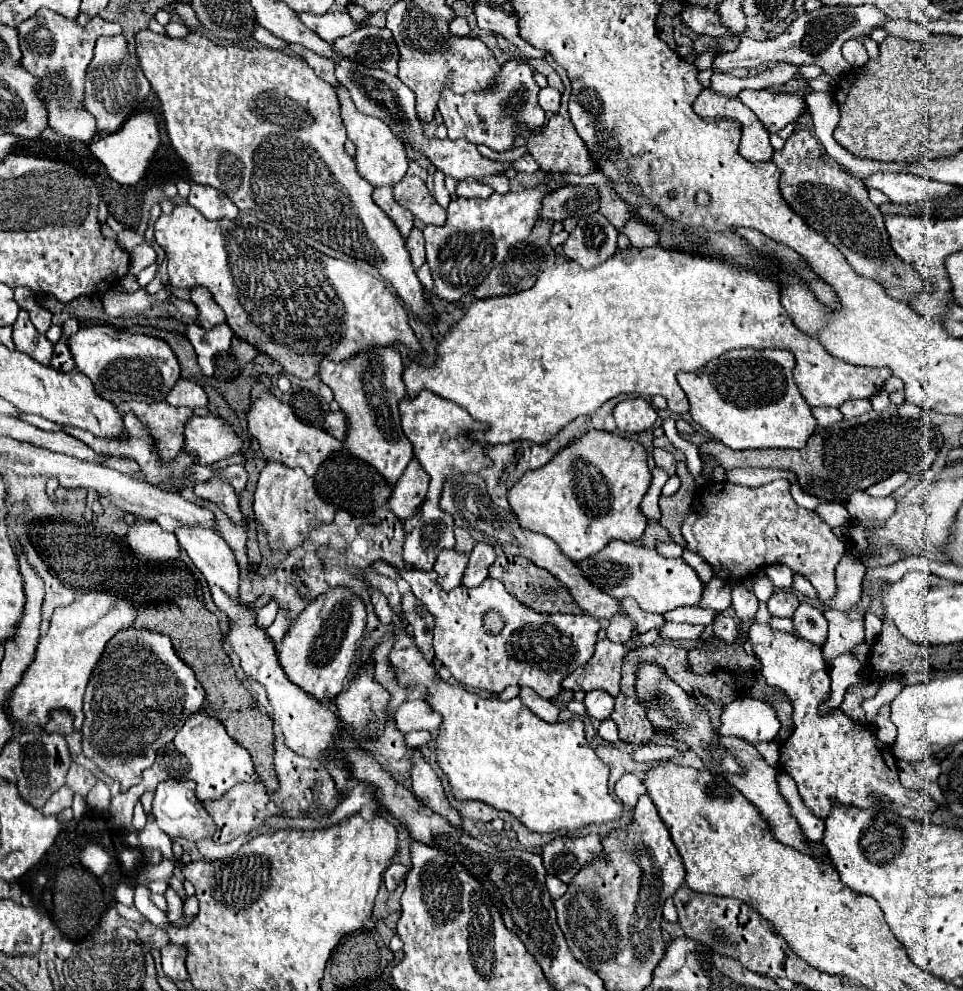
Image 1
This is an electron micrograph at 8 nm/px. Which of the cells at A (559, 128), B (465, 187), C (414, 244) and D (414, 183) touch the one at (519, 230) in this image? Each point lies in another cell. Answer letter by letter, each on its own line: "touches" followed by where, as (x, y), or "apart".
A: touches (556, 174)
B: touches (476, 197)
C: touches (424, 245)
D: touches (440, 225)

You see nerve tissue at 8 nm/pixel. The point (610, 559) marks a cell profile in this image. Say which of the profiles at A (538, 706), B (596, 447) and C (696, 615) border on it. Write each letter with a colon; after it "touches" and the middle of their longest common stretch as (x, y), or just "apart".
A: apart
B: touches (606, 545)
C: touches (680, 607)

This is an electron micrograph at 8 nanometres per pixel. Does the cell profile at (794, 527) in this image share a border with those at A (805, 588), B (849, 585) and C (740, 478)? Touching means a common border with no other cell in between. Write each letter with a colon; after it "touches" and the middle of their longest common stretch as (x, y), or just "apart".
A: touches (810, 582)
B: touches (835, 580)
C: touches (760, 485)

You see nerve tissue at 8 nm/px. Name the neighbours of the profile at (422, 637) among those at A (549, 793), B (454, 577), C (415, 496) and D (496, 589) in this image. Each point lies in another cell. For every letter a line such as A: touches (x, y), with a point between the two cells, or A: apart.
A: touches (418, 649)
B: apart
C: apart
D: touches (431, 615)

